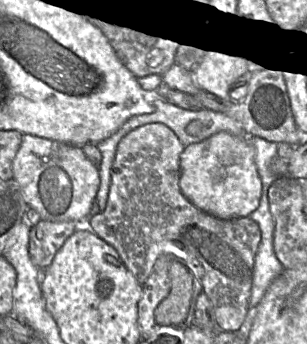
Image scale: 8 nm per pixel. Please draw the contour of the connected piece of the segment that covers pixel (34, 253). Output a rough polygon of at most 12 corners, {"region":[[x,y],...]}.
{"region":[[41,220],[30,228],[29,257],[46,270],[78,229]]}

